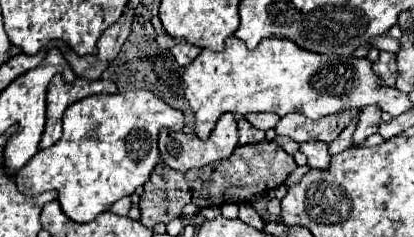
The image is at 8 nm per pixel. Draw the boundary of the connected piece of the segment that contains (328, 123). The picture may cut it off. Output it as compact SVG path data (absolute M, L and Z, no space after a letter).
M345 109L335 115L321 117L317 121L307 119L303 113L289 113L281 117L277 125L277 135L287 135L299 143L303 141L321 141L321 143L331 143L339 137L339 133L359 117L357 109Z

